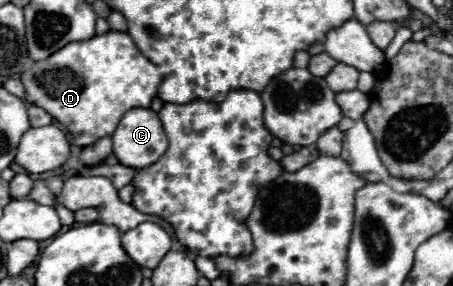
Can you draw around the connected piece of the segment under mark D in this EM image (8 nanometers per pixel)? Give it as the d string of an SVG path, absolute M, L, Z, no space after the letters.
M108 31L88 41L68 43L48 59L32 61L20 79L26 89L24 101L48 111L70 131L78 147L86 147L104 135L112 135L126 111L150 107L162 73L158 65L138 51L128 33Z

